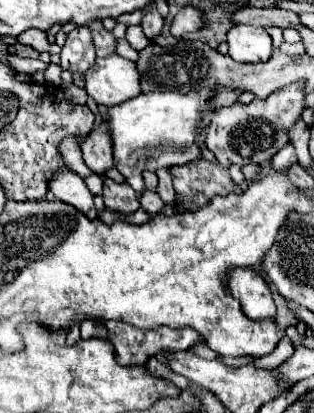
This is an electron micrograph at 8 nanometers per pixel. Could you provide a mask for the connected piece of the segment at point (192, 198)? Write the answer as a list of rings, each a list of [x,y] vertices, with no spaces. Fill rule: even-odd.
[[[196,158],[186,166],[174,166],[170,168],[170,174],[174,180],[176,196],[187,211],[200,210],[214,196],[242,192],[242,188],[232,182],[226,166],[208,162],[206,158]]]

